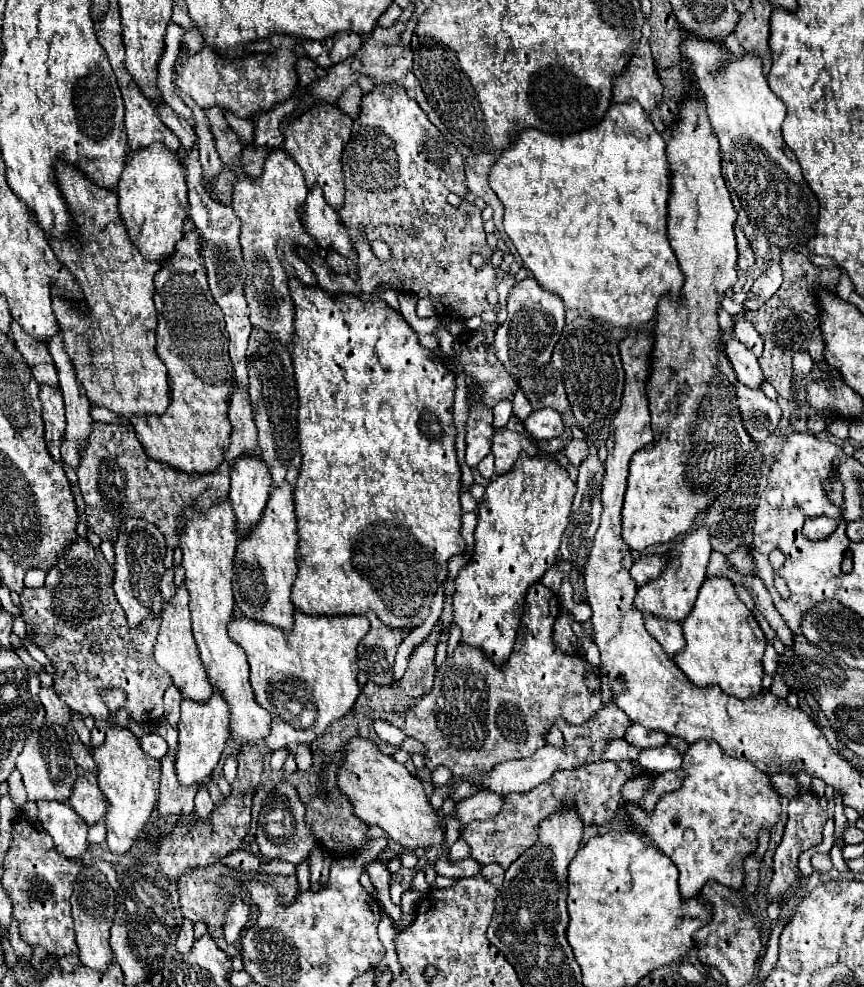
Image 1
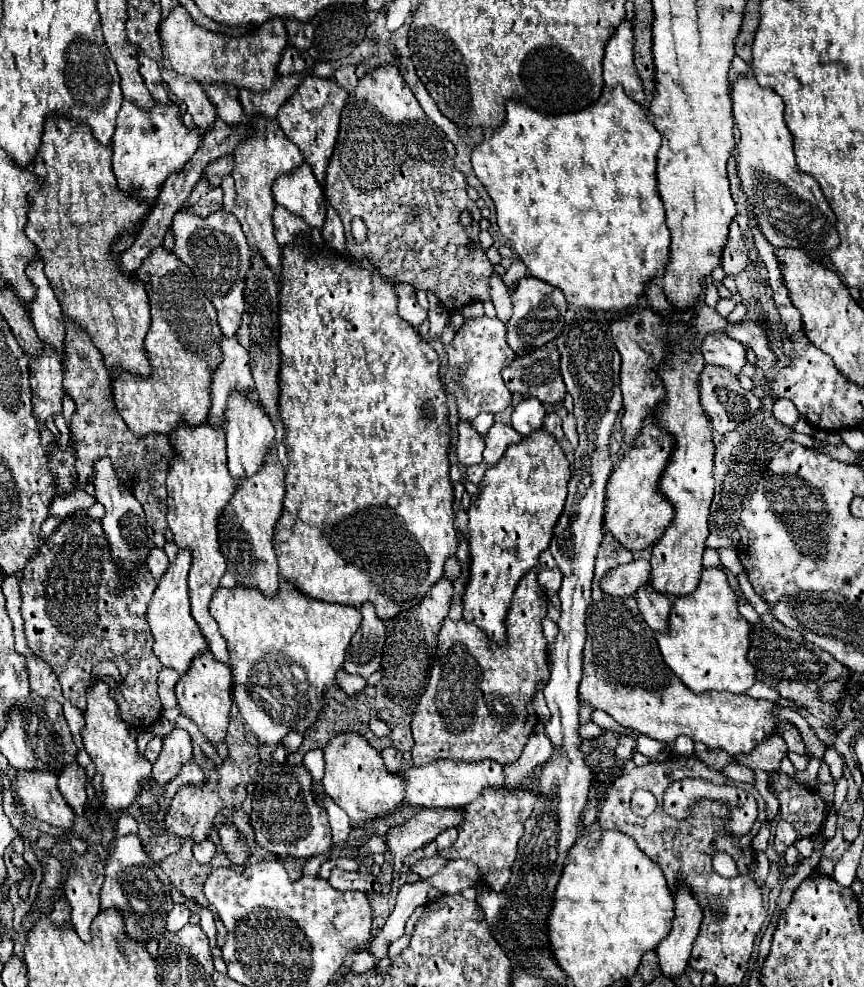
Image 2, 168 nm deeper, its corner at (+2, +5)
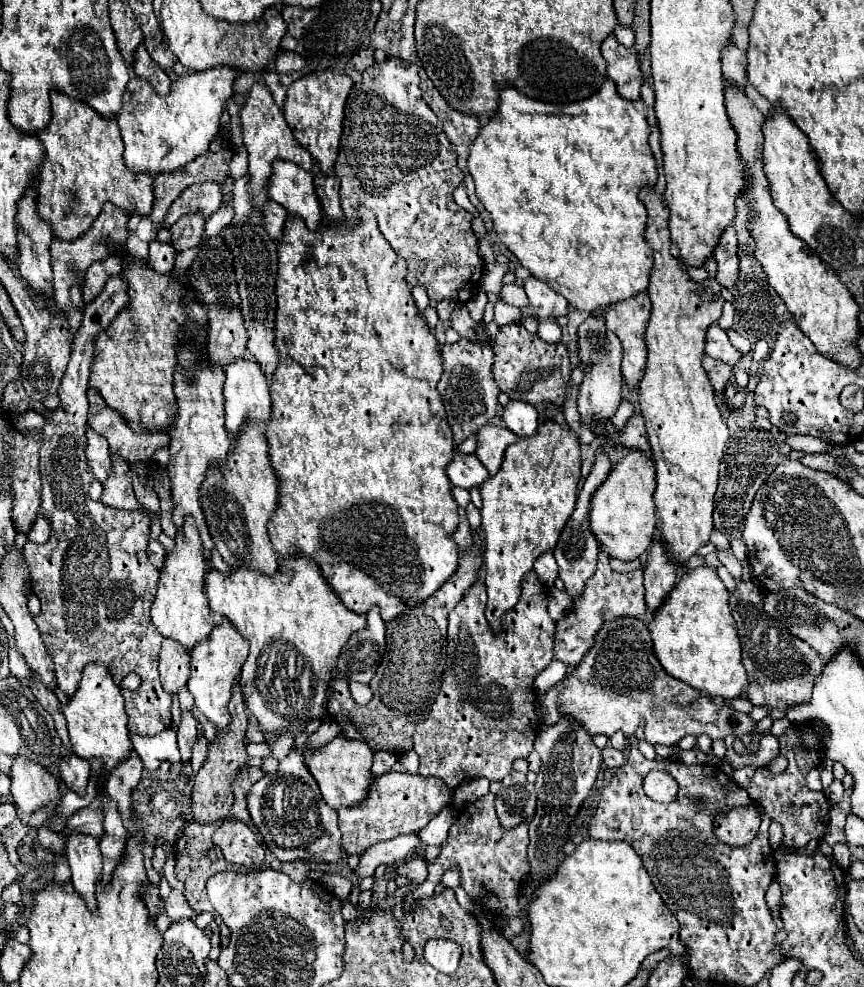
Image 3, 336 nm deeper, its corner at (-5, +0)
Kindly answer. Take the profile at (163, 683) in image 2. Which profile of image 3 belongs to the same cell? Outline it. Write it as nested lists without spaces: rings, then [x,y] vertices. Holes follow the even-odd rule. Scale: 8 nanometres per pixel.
[[[164,638],[160,648],[160,680],[162,686],[174,694],[186,686],[190,676],[190,652],[184,650],[176,640]]]

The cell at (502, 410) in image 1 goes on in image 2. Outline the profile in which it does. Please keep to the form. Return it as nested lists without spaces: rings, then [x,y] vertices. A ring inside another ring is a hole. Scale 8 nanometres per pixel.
[[[481,413],[481,415],[479,415],[475,421],[471,421],[471,423],[473,423],[475,431],[479,431],[481,435],[485,435],[485,431],[491,429],[491,425],[495,423],[495,417],[489,415],[489,413]]]

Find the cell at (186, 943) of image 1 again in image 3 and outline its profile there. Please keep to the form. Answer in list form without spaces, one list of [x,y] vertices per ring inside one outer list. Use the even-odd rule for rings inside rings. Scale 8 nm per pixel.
[[[172,890],[172,892],[170,892],[170,896],[164,900],[164,908],[166,908],[166,914],[168,914],[172,920],[192,918],[192,916],[194,916],[194,910],[192,910],[190,904],[186,902],[184,894],[180,894],[180,890]]]

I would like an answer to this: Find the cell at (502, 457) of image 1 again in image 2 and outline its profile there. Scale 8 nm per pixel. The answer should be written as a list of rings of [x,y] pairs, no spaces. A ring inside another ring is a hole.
[[[495,421],[495,425],[485,435],[485,451],[483,451],[485,463],[497,465],[499,459],[503,457],[503,453],[507,451],[507,447],[513,443],[519,443],[521,439],[523,439],[523,435],[519,435],[511,425]]]

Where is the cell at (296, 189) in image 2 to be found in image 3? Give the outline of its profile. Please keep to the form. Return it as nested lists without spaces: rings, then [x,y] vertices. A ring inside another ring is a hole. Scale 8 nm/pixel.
[[[274,160],[272,176],[268,178],[268,196],[288,212],[300,214],[310,230],[316,230],[322,220],[322,208],[316,196],[314,178],[290,160]]]

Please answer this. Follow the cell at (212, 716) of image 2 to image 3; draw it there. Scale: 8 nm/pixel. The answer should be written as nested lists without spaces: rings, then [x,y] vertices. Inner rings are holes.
[[[226,618],[210,632],[208,640],[202,644],[196,644],[192,650],[192,662],[190,662],[190,682],[188,690],[192,692],[198,710],[214,722],[216,728],[226,728],[230,724],[230,714],[228,714],[228,702],[230,702],[230,690],[240,674],[242,664],[246,662],[248,654],[248,642],[226,622]]]

